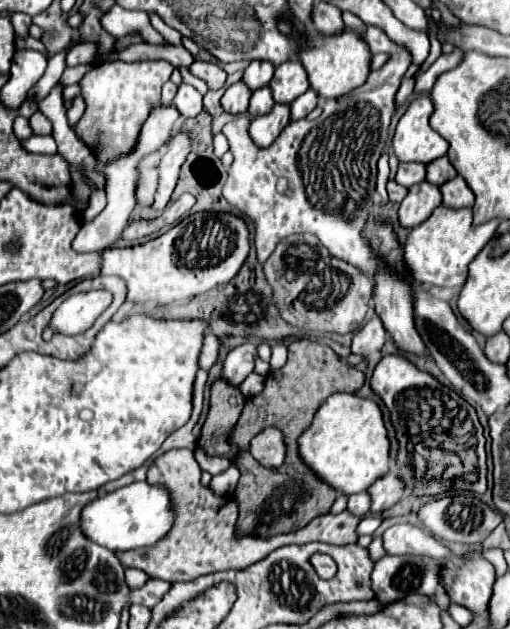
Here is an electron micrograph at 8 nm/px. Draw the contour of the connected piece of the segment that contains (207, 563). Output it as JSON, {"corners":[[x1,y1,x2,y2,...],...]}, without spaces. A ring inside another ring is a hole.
{"corners":[[196,447,194,453,190,449,172,449,160,455,148,469,148,483,164,483,170,489,174,497,174,505,176,505,174,525,168,535,158,541,154,547,141,548,138,551,128,551,128,553,116,553,120,561,124,561,126,567,136,567,146,571,154,579,176,583,184,579,190,581,192,577,208,575,212,571,246,569,248,565,260,561,260,557,266,557,272,549,278,549,284,545,306,545,312,541,320,541,328,545,356,543,358,539,356,527,362,517,352,515,348,511,342,511,338,515,334,513,318,515,298,531,280,533,268,539,262,539,258,535,240,535,236,531,238,503,234,501,234,497,228,497,228,499,216,497,210,487,202,487,200,483,200,467,202,471,215,476,226,471,228,465,230,465,230,459,208,457,200,447]]}

